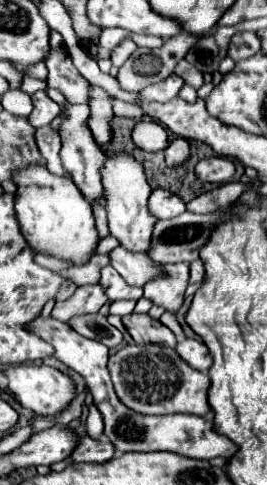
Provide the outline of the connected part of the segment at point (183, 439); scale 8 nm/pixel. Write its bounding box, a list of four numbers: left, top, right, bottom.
[29,317,237,461]

